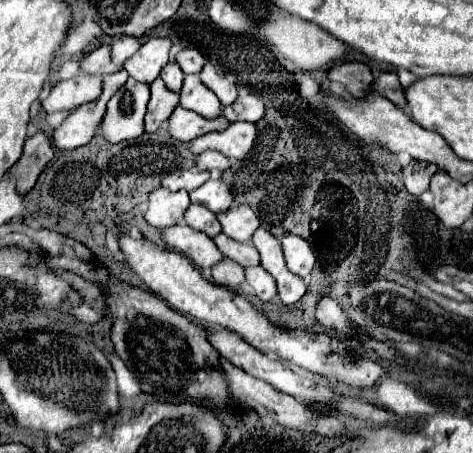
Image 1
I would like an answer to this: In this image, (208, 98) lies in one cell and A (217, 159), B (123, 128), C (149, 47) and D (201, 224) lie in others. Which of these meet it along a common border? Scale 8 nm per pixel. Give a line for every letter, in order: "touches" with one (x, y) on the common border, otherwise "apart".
A: apart
B: apart
C: apart
D: apart

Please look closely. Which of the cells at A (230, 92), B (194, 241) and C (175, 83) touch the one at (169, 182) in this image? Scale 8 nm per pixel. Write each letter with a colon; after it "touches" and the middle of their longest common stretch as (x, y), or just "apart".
A: apart
B: apart
C: apart

